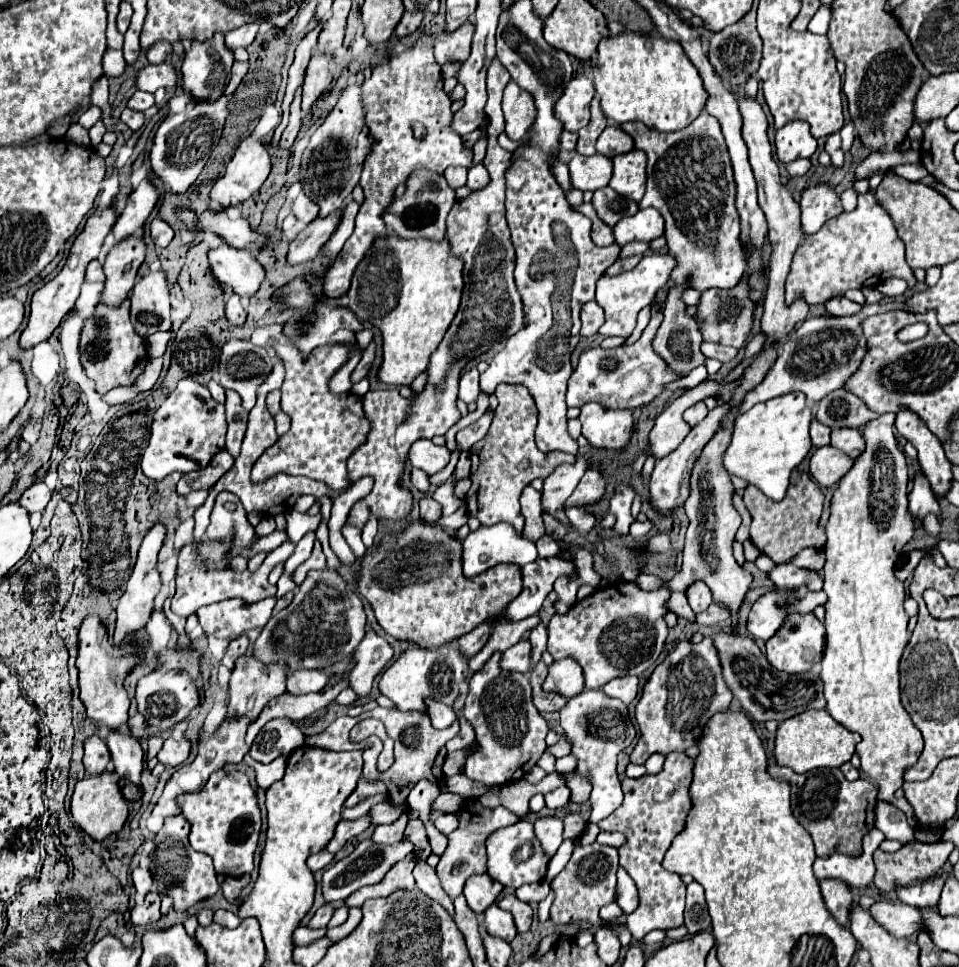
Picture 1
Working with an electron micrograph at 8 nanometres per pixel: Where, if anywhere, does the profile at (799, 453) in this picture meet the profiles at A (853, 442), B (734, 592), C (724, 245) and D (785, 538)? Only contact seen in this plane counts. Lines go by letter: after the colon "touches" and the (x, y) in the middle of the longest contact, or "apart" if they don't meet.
A: apart
B: touches (727, 448)
C: apart
D: touches (767, 495)

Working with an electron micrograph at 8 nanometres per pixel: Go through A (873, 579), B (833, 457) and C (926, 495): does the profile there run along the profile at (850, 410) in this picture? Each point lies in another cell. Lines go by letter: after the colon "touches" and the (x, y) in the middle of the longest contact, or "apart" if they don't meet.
A: touches (869, 423)
B: apart
C: apart

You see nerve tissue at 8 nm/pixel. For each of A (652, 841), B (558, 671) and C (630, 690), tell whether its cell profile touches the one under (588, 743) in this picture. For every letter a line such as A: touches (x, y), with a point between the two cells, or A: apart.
A: touches (619, 805)
B: touches (576, 694)
C: touches (614, 697)

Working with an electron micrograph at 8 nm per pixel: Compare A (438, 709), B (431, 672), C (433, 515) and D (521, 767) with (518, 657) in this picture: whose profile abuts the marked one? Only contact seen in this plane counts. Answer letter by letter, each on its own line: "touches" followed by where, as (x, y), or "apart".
A: apart
B: apart
C: apart
D: touches (510, 670)

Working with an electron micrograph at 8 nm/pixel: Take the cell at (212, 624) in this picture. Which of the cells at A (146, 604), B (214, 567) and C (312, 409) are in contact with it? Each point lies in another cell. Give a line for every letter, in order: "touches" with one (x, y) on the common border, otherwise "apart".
A: apart
B: touches (233, 597)
C: apart

